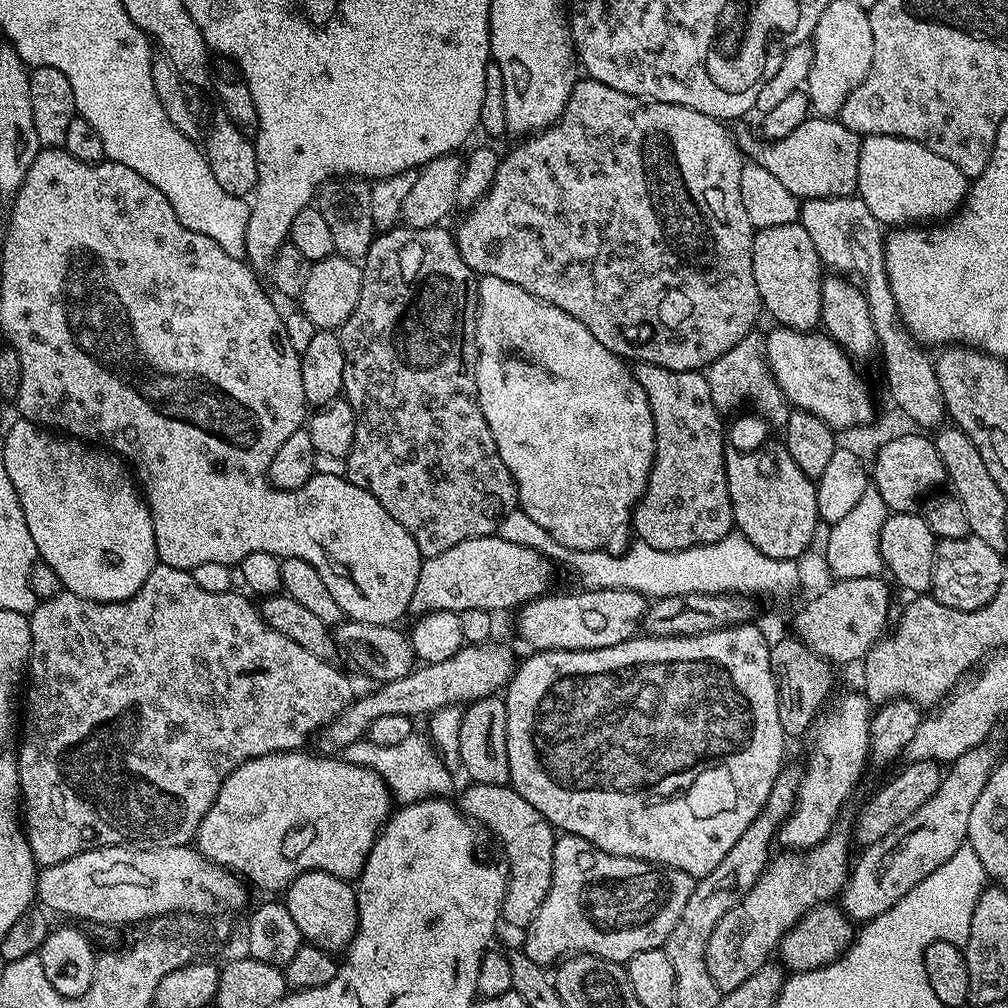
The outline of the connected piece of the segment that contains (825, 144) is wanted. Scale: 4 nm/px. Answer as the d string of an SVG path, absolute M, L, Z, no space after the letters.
M813 115L802 122L794 134L786 134L786 138L771 142L763 139L750 141L748 148L746 144L746 152L755 164L766 166L766 170L770 170L770 174L774 174L774 178L790 190L790 194L803 202L850 196L856 192L861 139L857 132L841 124L839 119Z

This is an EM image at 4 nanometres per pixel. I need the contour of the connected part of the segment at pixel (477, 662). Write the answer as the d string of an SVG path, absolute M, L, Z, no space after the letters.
M496 643L465 644L458 650L458 654L454 654L454 658L446 658L446 662L421 663L413 667L410 674L383 681L365 696L357 695L351 704L344 707L326 727L316 733L315 751L321 756L339 757L351 743L365 739L370 722L384 717L385 714L424 718L437 712L439 708L460 706L465 702L497 695L501 690L507 689L517 670L518 660L517 657L512 657L512 652L506 645Z

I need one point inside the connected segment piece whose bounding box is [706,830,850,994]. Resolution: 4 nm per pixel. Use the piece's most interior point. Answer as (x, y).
(790, 886)

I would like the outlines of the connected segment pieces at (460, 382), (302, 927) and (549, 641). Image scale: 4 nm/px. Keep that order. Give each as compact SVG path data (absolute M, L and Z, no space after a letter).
M397 226L384 230L373 239L370 250L364 255L362 267L362 294L358 298L358 306L354 306L354 314L346 318L346 322L338 330L344 355L344 391L343 399L350 402L356 415L354 430L354 446L346 457L348 461L348 480L354 486L362 486L366 494L374 494L394 518L418 542L421 557L442 554L442 550L450 550L450 546L458 546L458 542L466 542L470 538L491 536L499 533L500 524L506 514L517 511L520 499L514 478L510 470L502 462L498 454L498 446L494 446L494 434L490 434L490 426L486 426L486 418L482 414L482 406L478 402L478 386L476 385L476 286L477 273L462 262L462 256L456 246L456 239L444 226L416 229Z
M304 872L293 884L288 885L286 903L290 918L294 918L301 937L307 943L333 954L343 953L351 944L356 933L358 910L356 890L349 881L325 872Z
M590 588L568 592L565 596L545 594L519 609L516 628L531 647L546 652L585 652L618 646L641 631L649 601L625 588Z

